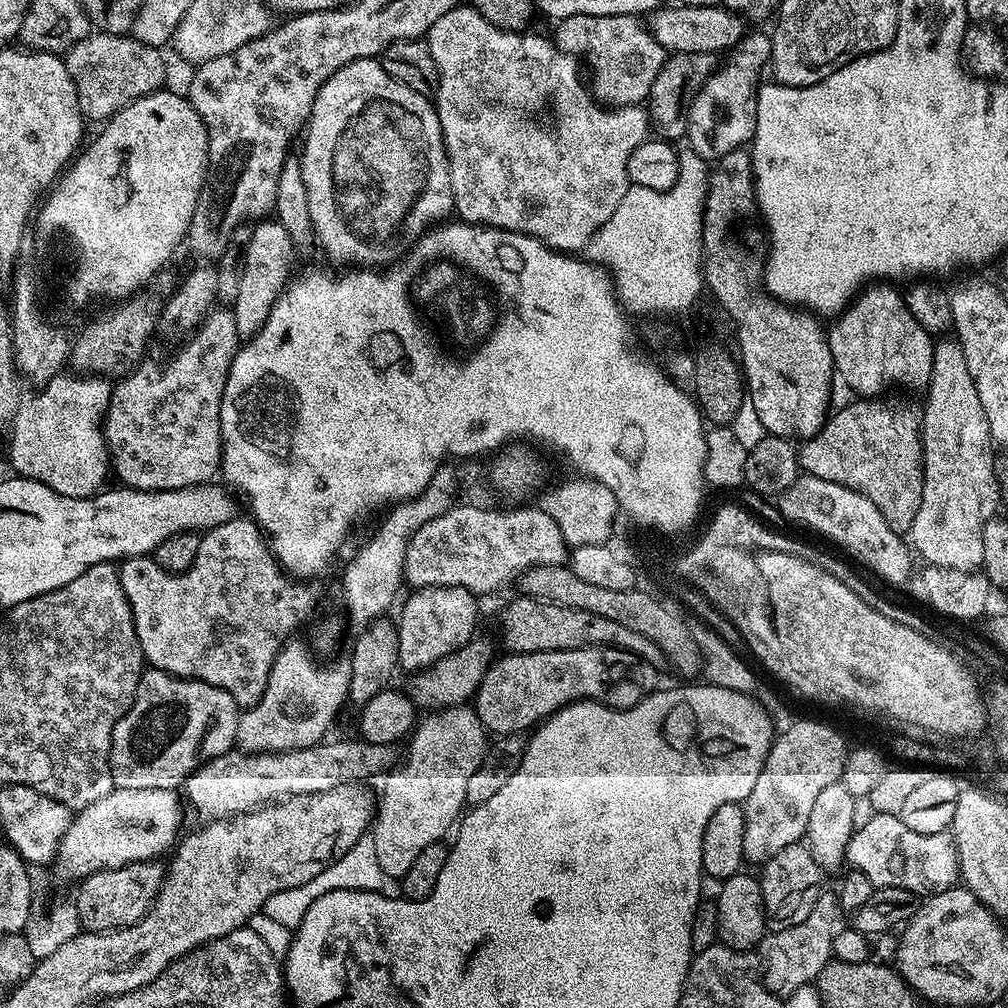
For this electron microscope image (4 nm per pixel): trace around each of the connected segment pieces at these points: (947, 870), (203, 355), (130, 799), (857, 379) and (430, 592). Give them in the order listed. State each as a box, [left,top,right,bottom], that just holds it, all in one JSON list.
[[846,812,960,898],[102,306,242,492],[54,787,185,882],[827,282,934,398],[396,588,478,674]]

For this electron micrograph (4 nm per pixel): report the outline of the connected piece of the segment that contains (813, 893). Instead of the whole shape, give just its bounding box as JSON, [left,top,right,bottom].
[758,842,822,932]

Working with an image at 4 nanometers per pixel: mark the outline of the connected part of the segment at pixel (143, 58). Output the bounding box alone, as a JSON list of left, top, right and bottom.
[63,32,168,122]

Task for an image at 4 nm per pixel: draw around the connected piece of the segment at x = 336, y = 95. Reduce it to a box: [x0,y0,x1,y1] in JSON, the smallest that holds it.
[298,59,453,270]

